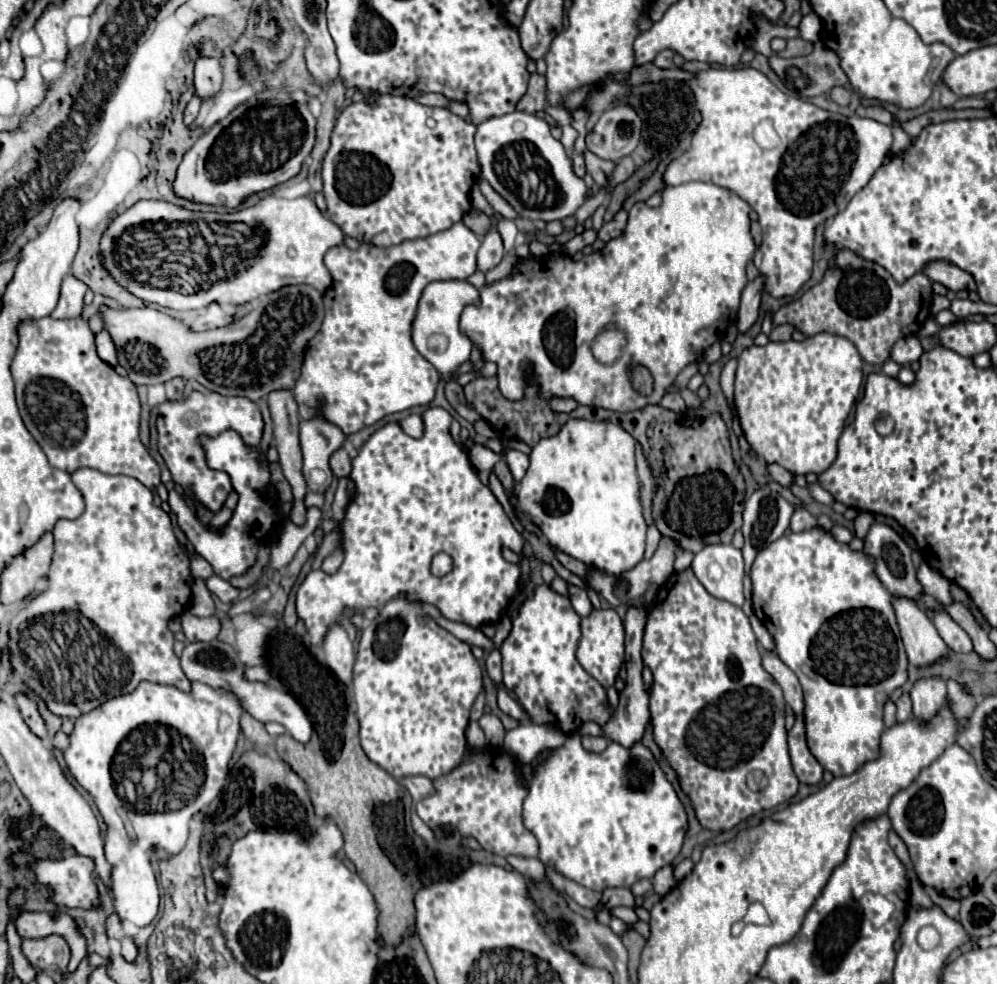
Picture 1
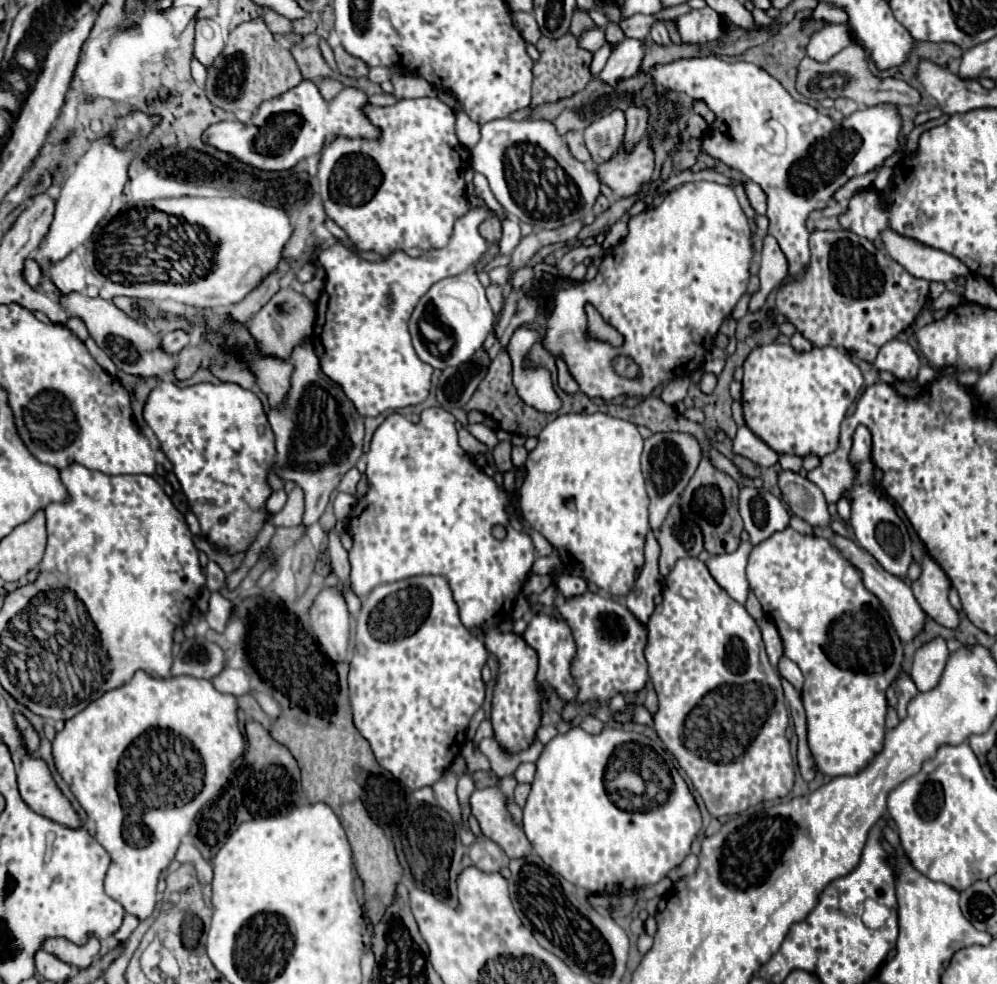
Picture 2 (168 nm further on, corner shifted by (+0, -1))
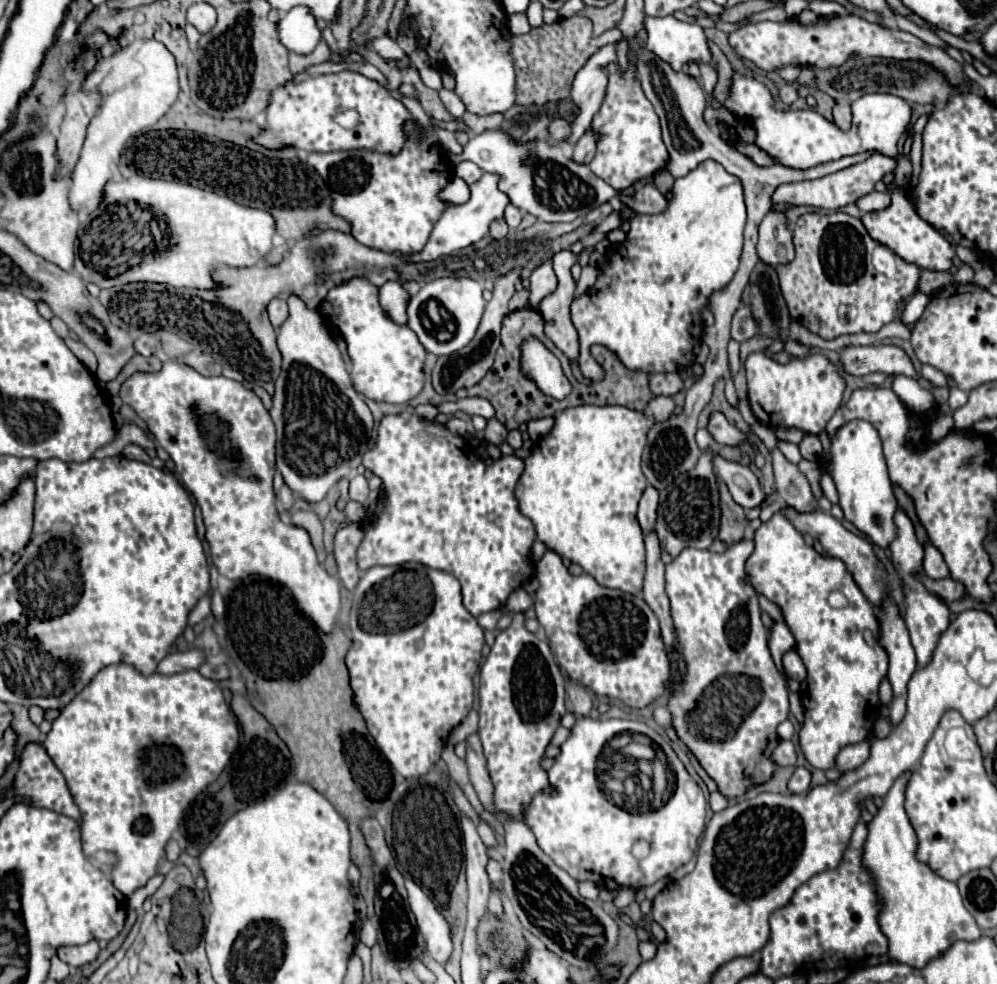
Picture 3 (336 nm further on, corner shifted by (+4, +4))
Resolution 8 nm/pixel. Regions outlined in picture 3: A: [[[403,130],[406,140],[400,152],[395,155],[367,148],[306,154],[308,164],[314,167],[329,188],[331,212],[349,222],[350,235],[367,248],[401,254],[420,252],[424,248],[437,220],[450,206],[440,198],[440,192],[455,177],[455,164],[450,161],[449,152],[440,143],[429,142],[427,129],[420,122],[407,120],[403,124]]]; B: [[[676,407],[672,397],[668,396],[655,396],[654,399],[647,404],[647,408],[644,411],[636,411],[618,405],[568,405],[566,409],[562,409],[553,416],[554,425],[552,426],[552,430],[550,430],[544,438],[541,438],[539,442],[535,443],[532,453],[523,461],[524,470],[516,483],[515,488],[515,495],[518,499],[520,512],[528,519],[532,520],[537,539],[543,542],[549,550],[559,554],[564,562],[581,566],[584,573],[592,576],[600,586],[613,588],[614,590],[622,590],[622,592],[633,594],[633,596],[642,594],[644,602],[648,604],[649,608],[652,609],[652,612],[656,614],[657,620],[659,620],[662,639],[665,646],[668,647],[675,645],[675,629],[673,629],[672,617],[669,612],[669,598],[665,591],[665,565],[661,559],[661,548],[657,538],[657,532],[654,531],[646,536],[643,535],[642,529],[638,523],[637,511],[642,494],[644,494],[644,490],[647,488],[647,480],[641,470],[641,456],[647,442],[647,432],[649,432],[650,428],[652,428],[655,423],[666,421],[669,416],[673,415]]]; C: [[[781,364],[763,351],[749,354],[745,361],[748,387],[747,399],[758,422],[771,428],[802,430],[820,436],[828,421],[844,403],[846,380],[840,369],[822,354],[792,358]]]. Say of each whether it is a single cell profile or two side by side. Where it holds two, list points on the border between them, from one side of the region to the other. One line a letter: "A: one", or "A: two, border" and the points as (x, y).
A: one
B: two, border (645, 536), (643, 538), (644, 573), (642, 593)
C: one

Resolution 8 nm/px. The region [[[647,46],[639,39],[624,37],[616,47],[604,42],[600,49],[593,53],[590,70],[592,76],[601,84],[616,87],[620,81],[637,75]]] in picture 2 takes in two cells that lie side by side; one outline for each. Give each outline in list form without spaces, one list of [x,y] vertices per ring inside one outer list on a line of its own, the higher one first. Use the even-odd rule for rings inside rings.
[[[624,37],[624,40],[612,49],[606,65],[597,74],[596,79],[600,80],[603,85],[616,87],[620,81],[637,75],[645,57],[646,49],[645,42]]]
[[[604,42],[604,45],[601,45],[600,49],[593,53],[592,64],[590,65],[590,70],[593,77],[596,77],[604,65],[606,65],[606,62],[612,53],[612,49],[613,48],[610,43]]]

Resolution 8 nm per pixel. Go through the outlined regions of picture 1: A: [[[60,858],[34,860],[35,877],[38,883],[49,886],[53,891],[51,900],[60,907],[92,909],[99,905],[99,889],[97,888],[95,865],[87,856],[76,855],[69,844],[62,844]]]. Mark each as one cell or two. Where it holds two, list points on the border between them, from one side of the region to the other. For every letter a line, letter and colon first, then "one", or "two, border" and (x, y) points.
A: one

